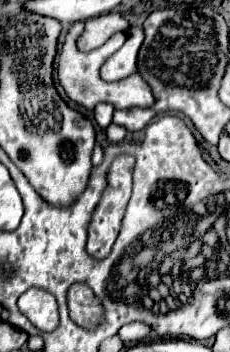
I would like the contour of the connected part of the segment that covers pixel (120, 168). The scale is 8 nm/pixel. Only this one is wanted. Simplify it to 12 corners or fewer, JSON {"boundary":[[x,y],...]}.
{"boundary":[[133,156],[107,170],[105,192],[87,230],[87,252],[103,258],[131,198]]}

